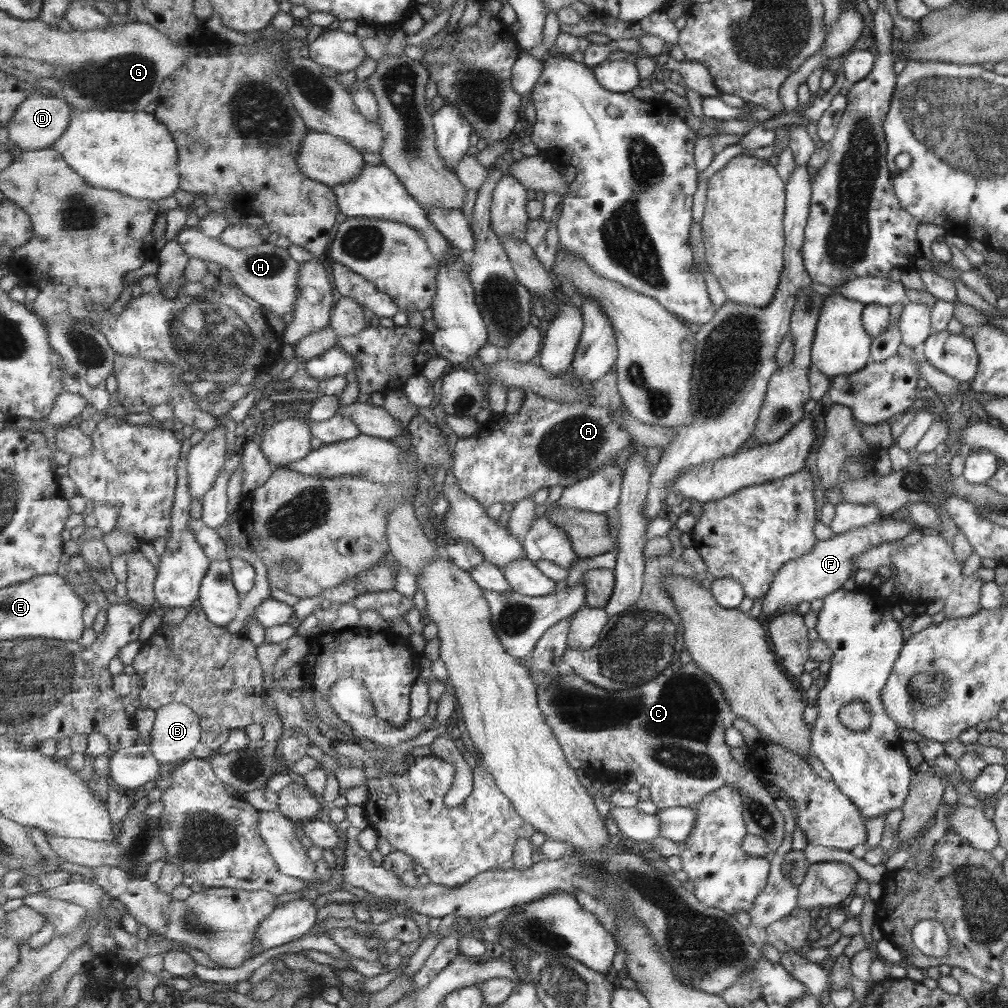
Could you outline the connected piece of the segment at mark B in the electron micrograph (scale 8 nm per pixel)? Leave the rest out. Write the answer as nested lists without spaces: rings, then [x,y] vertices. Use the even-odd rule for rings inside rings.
[[[169,703],[156,710],[150,747],[162,764],[192,759],[202,739],[200,716],[183,703]]]

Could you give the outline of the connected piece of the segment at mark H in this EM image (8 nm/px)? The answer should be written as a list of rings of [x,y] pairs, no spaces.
[[[186,226],[183,232],[178,236],[178,243],[185,249],[190,258],[201,258],[205,262],[216,262],[221,266],[226,267],[232,274],[237,286],[247,295],[252,297],[253,300],[258,301],[263,307],[267,307],[269,312],[274,312],[275,316],[279,316],[283,320],[285,314],[297,310],[296,300],[298,299],[298,284],[300,280],[300,266],[301,263],[291,258],[291,254],[287,248],[281,248],[270,243],[263,243],[256,247],[249,247],[244,249],[233,248],[226,245],[220,237],[211,237],[203,234],[197,227]]]

